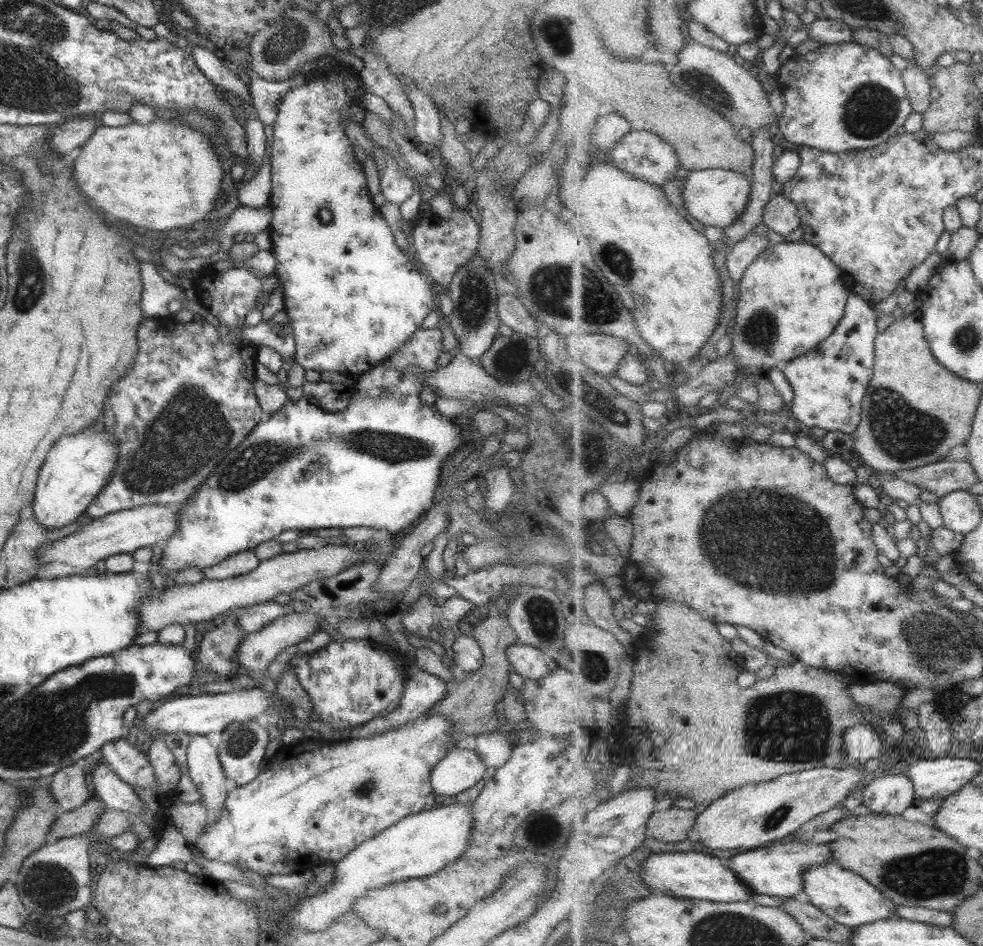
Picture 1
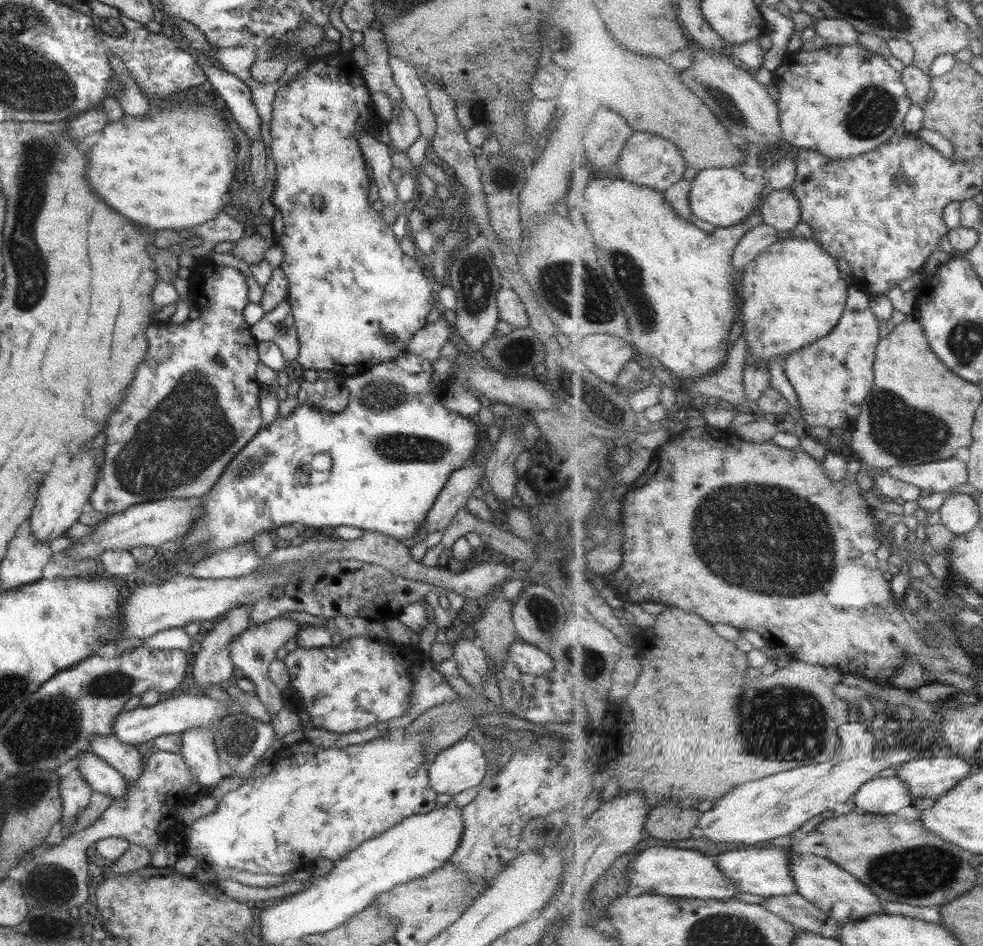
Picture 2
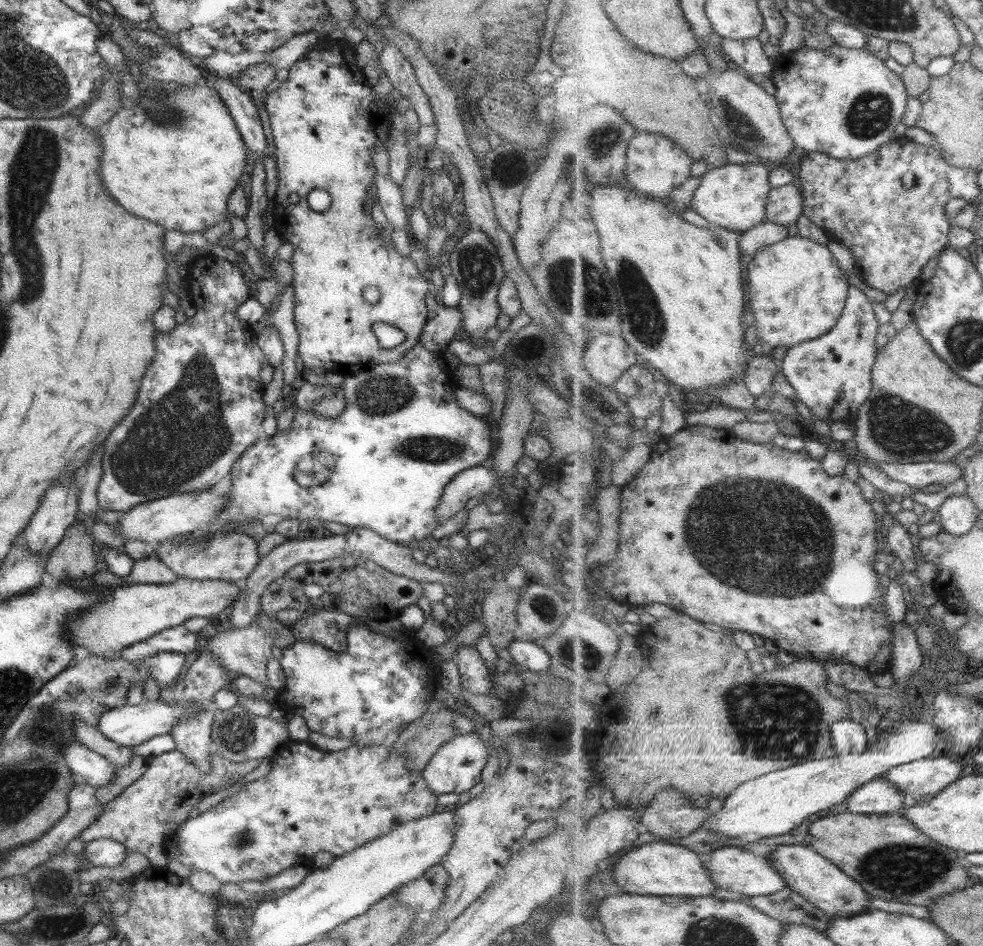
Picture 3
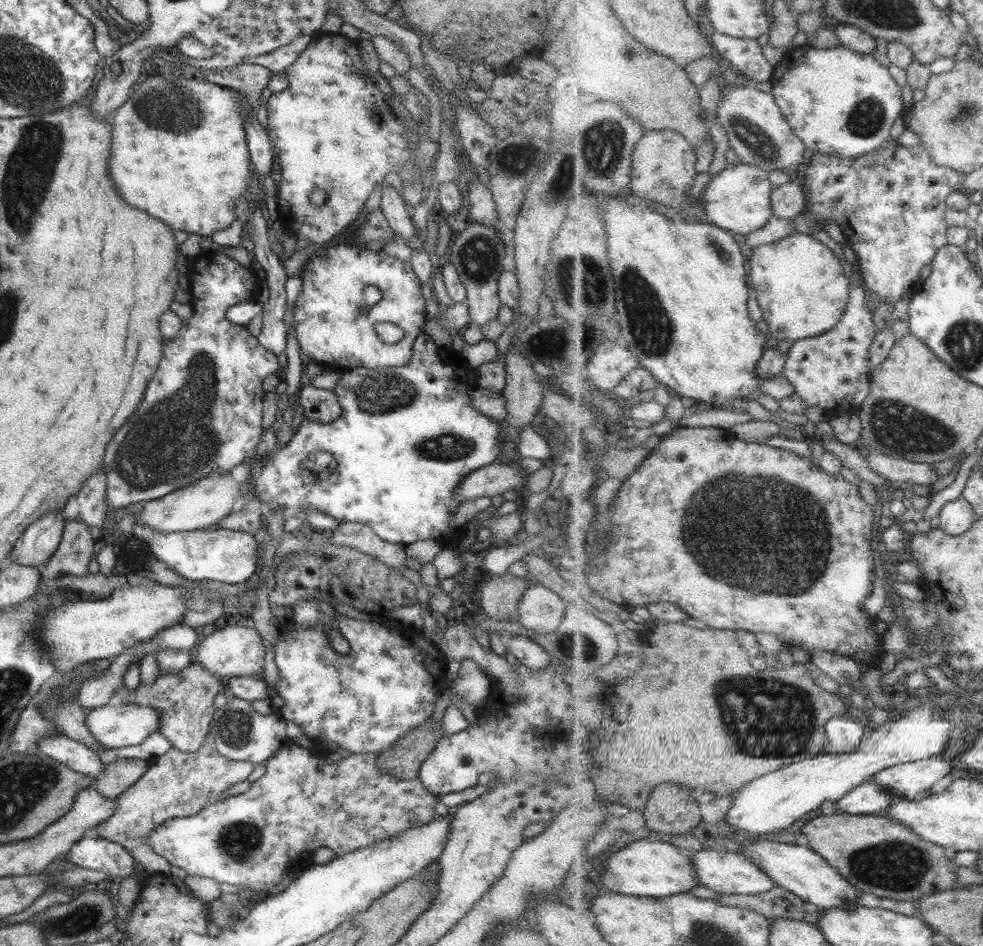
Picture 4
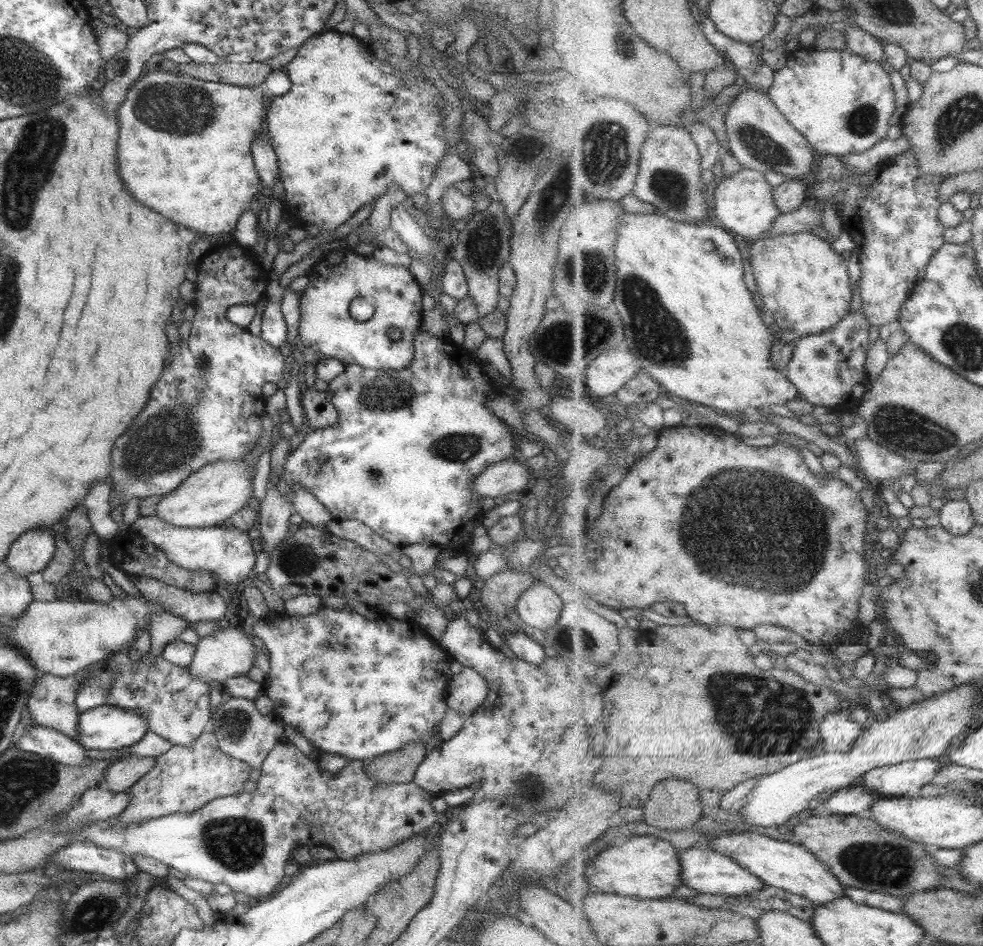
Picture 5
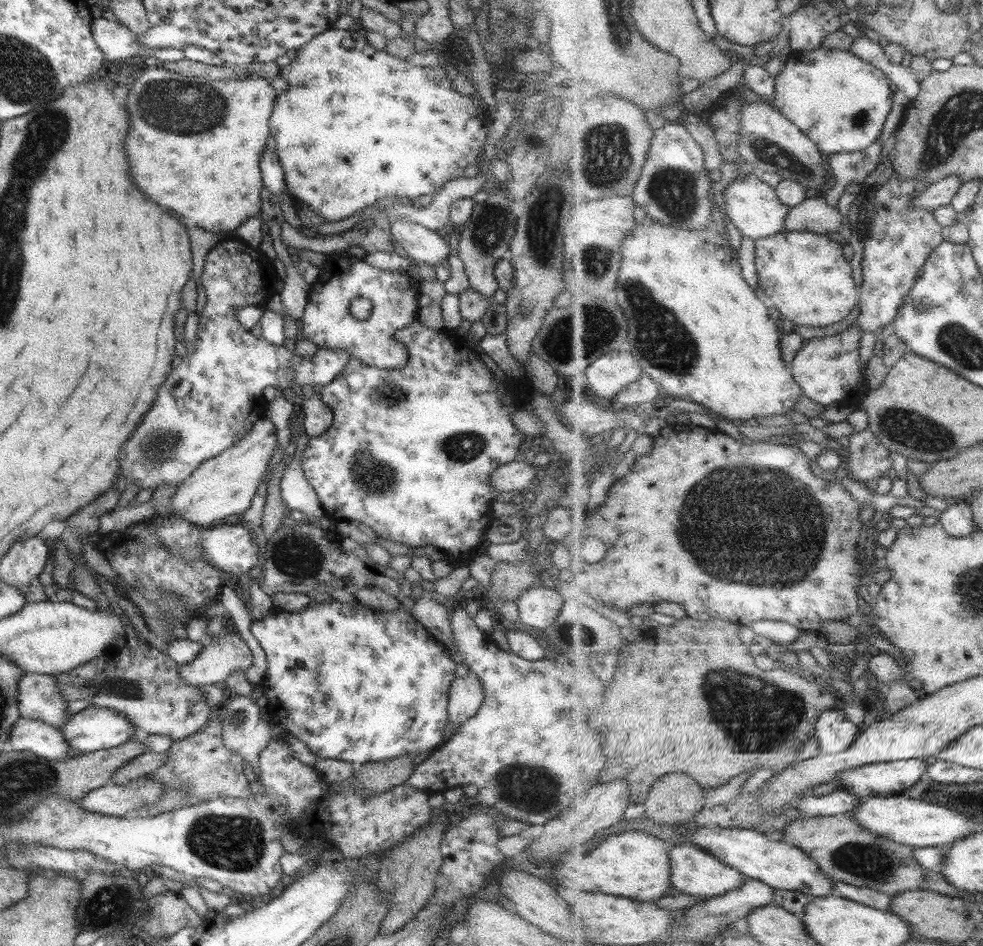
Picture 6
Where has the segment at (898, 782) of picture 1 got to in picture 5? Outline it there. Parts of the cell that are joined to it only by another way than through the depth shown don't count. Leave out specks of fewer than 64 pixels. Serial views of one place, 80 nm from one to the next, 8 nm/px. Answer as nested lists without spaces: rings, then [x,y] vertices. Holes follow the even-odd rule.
[[[857,784],[849,790],[842,790],[837,794],[828,796],[824,805],[831,815],[841,813],[856,815],[866,811],[871,805],[875,804],[877,799],[881,798],[883,796],[879,796],[879,794]]]

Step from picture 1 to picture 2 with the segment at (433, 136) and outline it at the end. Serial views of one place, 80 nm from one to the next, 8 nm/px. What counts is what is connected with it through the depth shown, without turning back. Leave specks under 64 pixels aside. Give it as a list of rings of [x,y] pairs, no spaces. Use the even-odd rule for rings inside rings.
[[[395,55],[388,56],[388,65],[391,80],[399,89],[404,106],[411,110],[417,119],[420,135],[431,140],[436,124],[417,70]]]

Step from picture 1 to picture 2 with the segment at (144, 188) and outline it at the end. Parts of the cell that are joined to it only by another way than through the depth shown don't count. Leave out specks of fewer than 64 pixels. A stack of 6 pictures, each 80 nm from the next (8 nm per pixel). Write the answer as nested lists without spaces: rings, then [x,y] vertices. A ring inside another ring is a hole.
[[[148,100],[149,110],[143,116],[125,115],[116,122],[108,122],[95,135],[95,144],[89,148],[89,186],[103,198],[109,208],[127,216],[133,222],[145,224],[153,230],[177,230],[188,234],[193,226],[213,220],[223,211],[223,198],[229,182],[239,176],[235,172],[237,144],[227,129],[227,121],[213,105]]]

